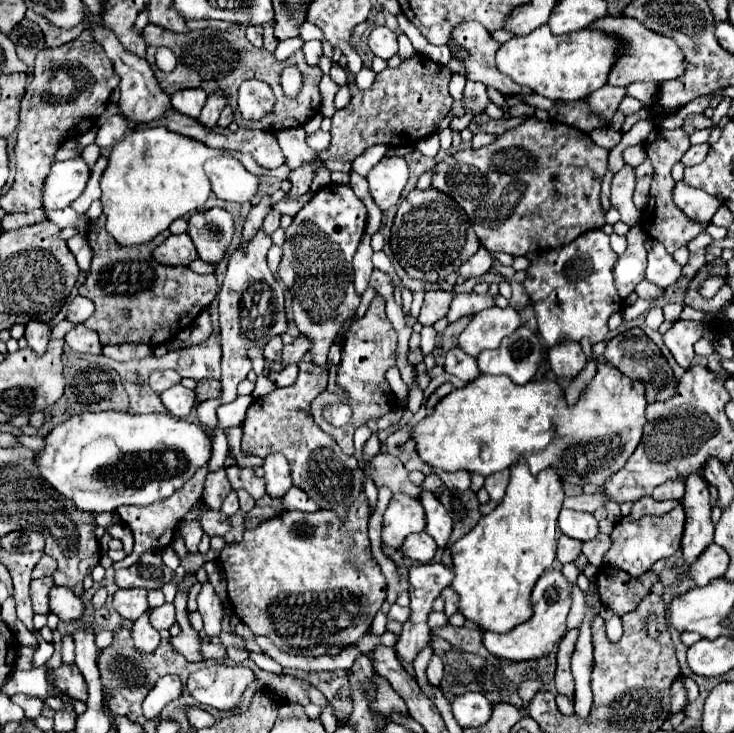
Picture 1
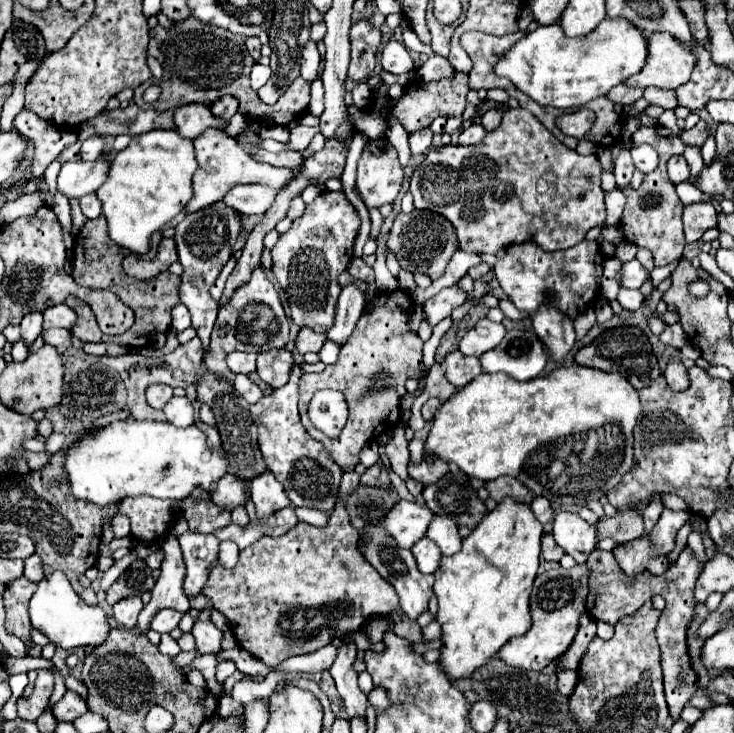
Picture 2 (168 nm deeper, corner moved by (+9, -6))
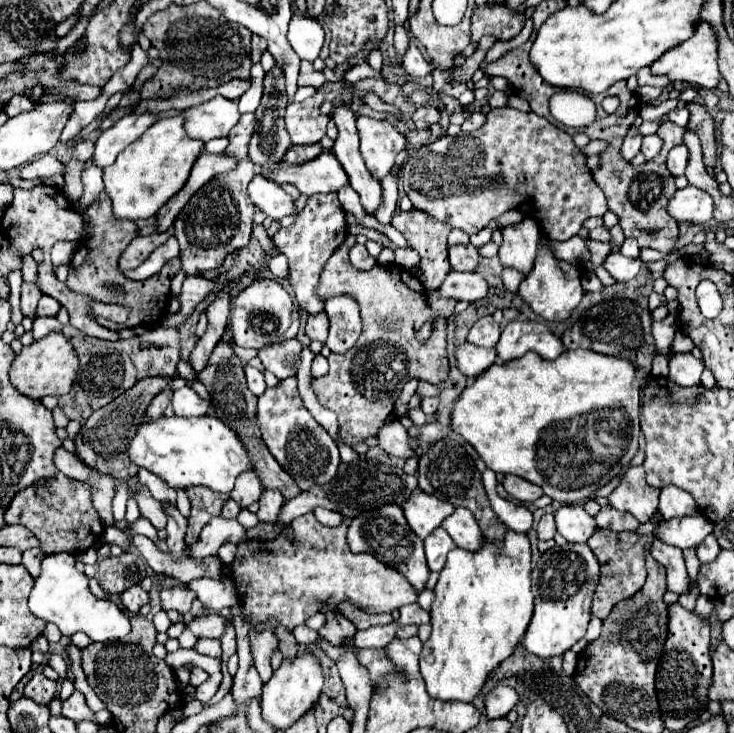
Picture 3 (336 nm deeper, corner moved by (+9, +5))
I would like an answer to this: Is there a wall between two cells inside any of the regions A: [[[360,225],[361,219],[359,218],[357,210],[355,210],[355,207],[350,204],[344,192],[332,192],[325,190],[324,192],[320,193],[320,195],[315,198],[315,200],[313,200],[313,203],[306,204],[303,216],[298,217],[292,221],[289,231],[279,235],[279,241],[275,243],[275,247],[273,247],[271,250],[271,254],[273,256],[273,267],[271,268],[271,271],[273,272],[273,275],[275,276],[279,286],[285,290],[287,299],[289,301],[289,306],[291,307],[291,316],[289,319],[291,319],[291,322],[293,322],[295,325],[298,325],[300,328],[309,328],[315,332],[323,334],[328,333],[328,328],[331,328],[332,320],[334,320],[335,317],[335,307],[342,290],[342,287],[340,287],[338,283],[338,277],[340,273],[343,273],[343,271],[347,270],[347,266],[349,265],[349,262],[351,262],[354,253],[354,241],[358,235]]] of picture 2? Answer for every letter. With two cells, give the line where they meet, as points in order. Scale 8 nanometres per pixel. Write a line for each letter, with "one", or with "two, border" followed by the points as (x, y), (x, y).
A: one

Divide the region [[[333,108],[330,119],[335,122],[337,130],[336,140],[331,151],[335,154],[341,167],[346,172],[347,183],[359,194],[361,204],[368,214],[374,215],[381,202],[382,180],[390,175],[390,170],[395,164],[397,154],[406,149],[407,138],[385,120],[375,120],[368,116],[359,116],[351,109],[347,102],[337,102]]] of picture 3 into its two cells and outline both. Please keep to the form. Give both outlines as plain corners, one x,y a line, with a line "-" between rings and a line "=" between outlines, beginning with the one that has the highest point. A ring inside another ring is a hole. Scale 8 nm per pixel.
337,102
334,105
330,119
335,122
339,133
331,151
346,172
347,183
359,194
365,211
374,215
382,204
382,185
371,176
362,158
356,128
357,115
347,102
=
359,116
356,128
362,158
371,176
381,183
390,175
397,154
406,149
407,138
386,119

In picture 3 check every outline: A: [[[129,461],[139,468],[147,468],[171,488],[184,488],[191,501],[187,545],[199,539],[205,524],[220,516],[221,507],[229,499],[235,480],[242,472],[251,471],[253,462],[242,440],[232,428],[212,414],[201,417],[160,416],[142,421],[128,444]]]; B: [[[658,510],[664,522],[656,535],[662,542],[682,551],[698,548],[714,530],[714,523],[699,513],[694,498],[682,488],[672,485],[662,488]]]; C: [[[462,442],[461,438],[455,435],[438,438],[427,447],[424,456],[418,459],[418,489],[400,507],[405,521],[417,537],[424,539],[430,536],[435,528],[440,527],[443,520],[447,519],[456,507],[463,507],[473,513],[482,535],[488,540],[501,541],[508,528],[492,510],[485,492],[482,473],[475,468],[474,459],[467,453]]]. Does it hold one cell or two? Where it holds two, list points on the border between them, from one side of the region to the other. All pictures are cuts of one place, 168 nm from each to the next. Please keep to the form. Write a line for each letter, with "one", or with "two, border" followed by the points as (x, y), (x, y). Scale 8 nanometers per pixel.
A: two, border (186, 489), (191, 485), (202, 485), (227, 495)
B: two, border (698, 513), (681, 517), (664, 521)
C: two, border (418, 489), (436, 495), (455, 507)

